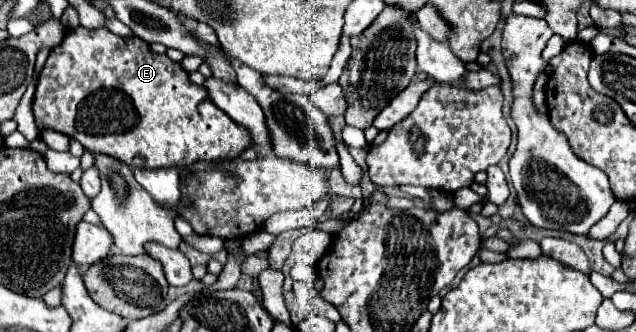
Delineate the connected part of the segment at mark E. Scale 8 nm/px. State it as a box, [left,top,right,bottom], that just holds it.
[32,27,252,169]

